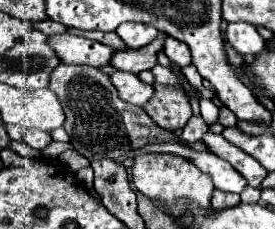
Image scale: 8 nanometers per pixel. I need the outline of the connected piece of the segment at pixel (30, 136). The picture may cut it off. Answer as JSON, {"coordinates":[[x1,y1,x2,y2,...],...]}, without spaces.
{"coordinates":[[25,129,23,139,29,143,29,147,33,147,37,151,45,149,51,143,51,135,45,133,45,131,41,131,41,129]]}

